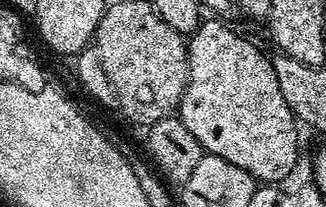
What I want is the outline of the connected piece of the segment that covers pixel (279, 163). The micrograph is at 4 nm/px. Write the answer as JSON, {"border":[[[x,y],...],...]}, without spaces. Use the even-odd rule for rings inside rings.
{"border":[[[208,18],[187,37],[188,46],[188,85],[180,99],[178,119],[198,138],[205,153],[218,158],[226,158],[226,162],[234,162],[234,166],[242,166],[246,174],[253,176],[258,182],[272,186],[284,182],[296,168],[296,155],[300,152],[300,136],[296,133],[298,121],[293,116],[290,106],[286,106],[286,98],[282,98],[282,90],[278,90],[278,78],[272,69],[271,59],[263,56],[244,36],[239,36],[232,28],[223,24],[223,19]]]}

